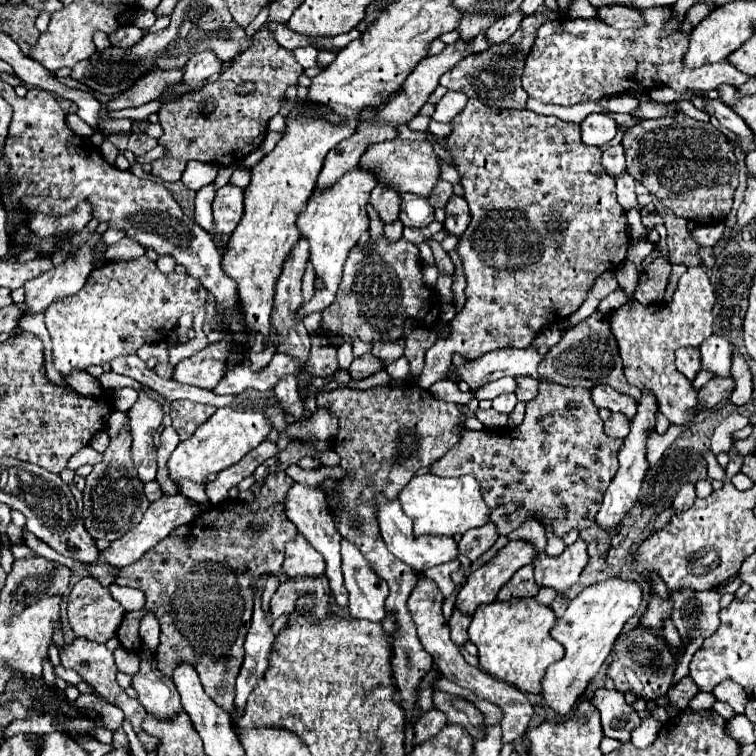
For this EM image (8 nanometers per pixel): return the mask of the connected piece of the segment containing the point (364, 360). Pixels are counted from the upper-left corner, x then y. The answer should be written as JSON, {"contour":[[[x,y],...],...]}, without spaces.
{"contour":[[[368,353],[368,355],[360,357],[360,359],[354,359],[352,365],[350,365],[350,369],[348,369],[348,373],[350,373],[352,379],[360,381],[360,379],[370,377],[370,375],[376,373],[378,369],[380,369],[380,359],[376,359],[374,355]]]}

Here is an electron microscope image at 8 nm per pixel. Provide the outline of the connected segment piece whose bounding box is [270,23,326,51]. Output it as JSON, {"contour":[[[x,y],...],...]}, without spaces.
{"contour":[[[271,23],[270,27],[272,27],[272,33],[274,33],[276,41],[278,41],[284,49],[294,50],[298,49],[298,47],[314,47],[314,49],[318,49],[318,51],[326,51],[324,47],[316,45],[316,43],[310,41],[308,37],[294,33],[286,25]]]}

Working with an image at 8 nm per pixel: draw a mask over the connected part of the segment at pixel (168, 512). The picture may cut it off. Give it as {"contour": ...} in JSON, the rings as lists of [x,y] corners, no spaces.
{"contour":[[[162,495],[158,501],[150,503],[150,507],[144,513],[144,519],[132,527],[124,537],[112,541],[108,545],[108,549],[100,551],[100,561],[108,563],[108,565],[116,565],[118,569],[130,565],[132,561],[138,561],[150,547],[154,547],[158,541],[162,541],[164,537],[168,537],[172,533],[172,529],[180,527],[180,525],[188,525],[194,521],[194,515],[200,515],[202,509],[196,501],[184,497],[184,495]]]}

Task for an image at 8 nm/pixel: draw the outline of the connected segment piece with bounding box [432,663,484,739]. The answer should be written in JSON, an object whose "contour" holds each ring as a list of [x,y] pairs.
{"contour":[[[434,663],[434,667],[432,667],[432,671],[436,671],[436,679],[432,681],[434,707],[446,713],[448,723],[460,723],[460,725],[464,725],[464,727],[468,729],[468,733],[470,733],[472,737],[482,739],[482,735],[484,735],[484,721],[482,721],[480,711],[478,711],[470,701],[464,701],[464,699],[460,699],[458,695],[440,691],[440,689],[434,685],[434,683],[442,677],[436,663]]]}

